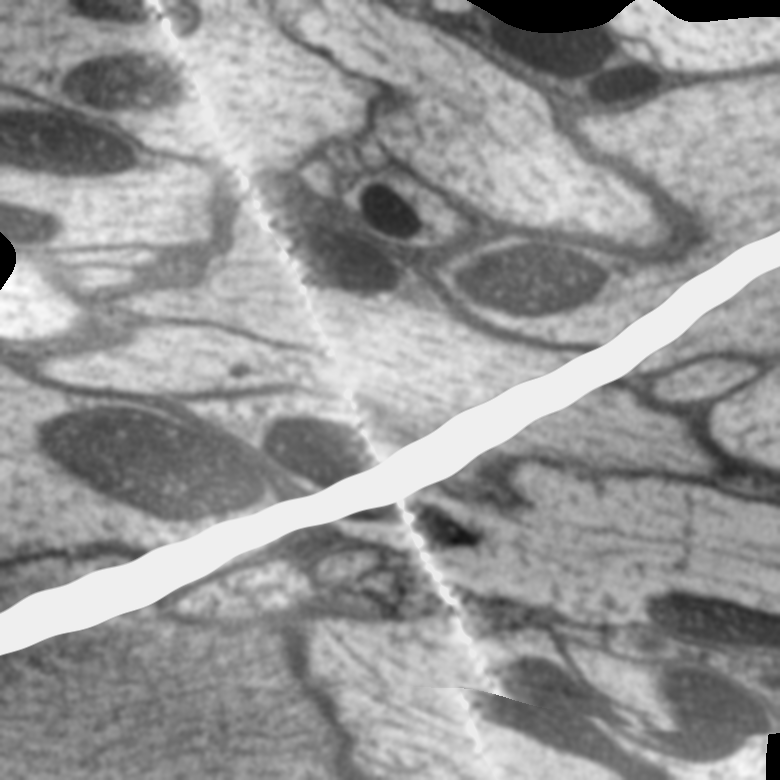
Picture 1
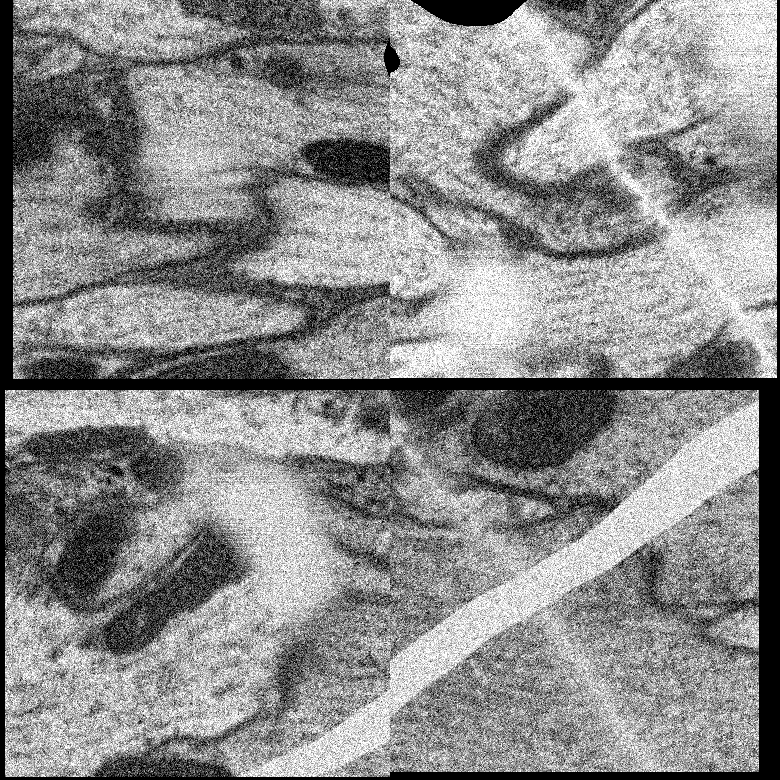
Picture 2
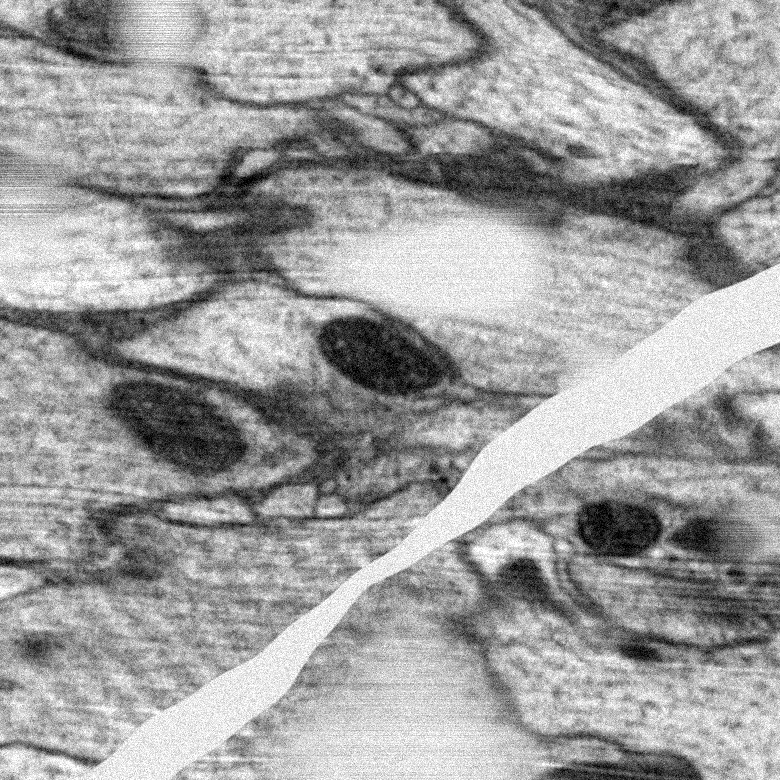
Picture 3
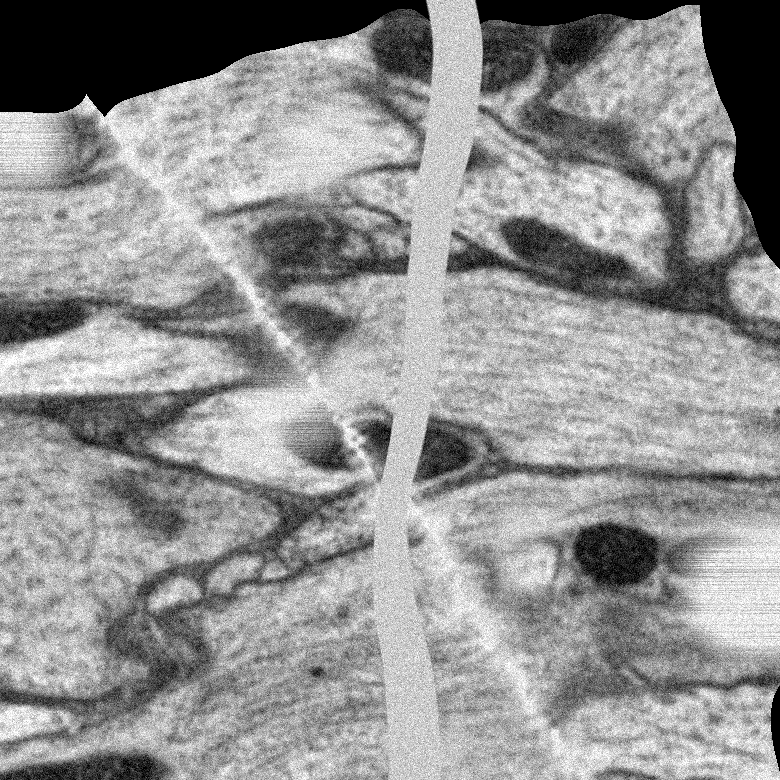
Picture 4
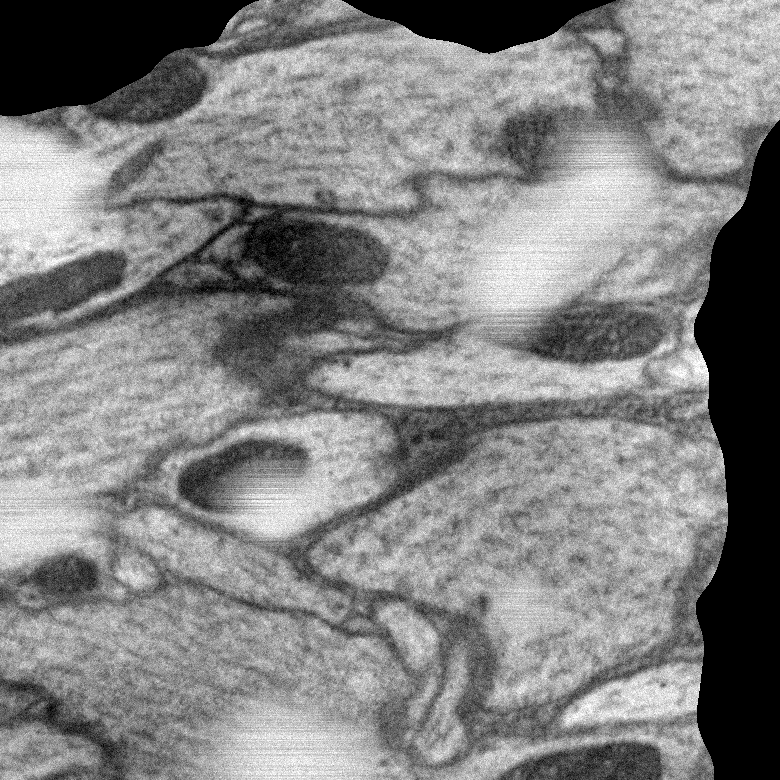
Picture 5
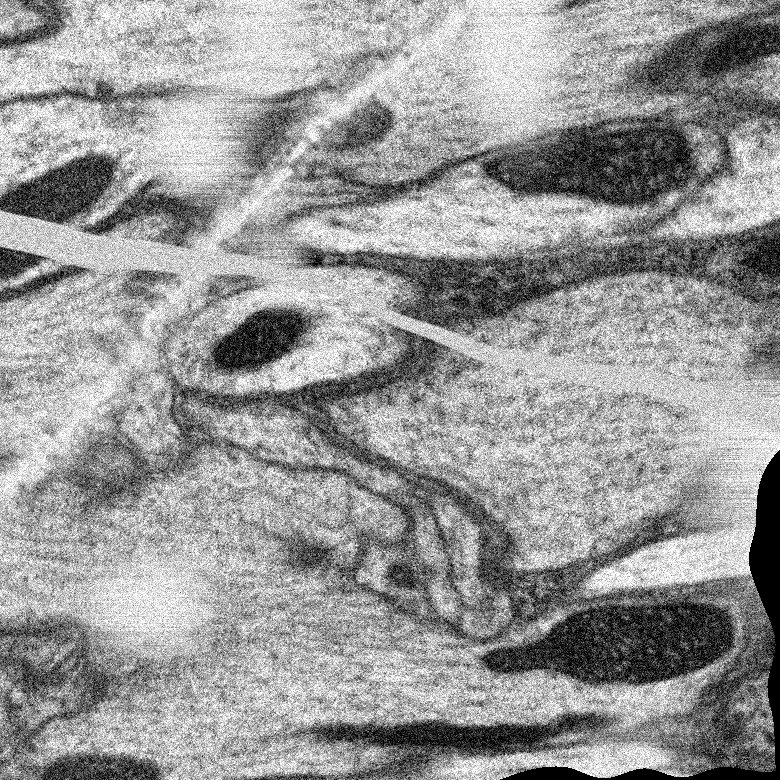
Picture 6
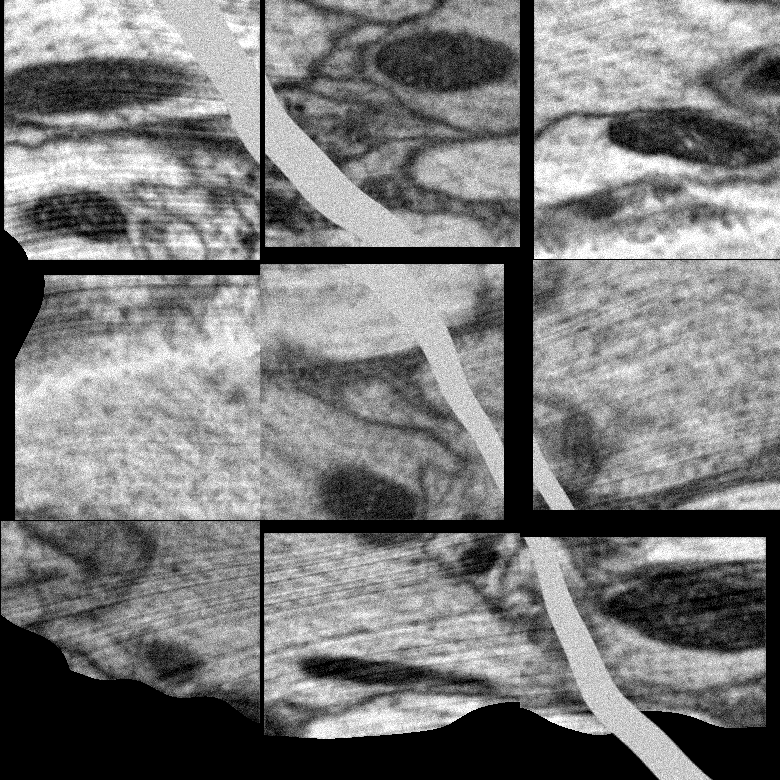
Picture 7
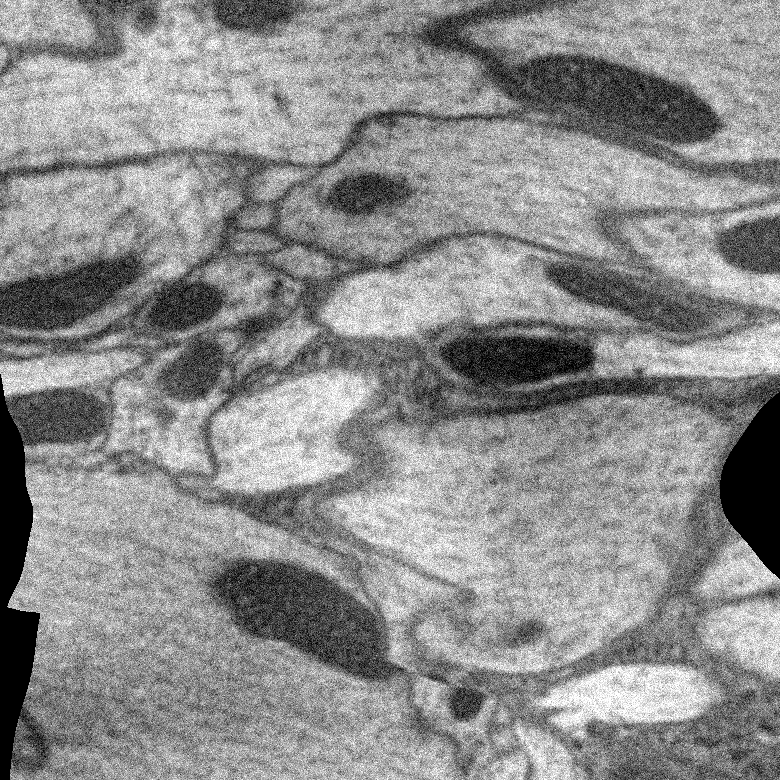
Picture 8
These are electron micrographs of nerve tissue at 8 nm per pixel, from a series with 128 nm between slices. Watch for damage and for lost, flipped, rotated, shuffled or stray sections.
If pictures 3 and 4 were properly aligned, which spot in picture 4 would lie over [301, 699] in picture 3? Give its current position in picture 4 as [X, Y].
[248, 732]

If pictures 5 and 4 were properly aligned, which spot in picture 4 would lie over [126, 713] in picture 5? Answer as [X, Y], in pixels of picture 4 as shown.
[568, 697]

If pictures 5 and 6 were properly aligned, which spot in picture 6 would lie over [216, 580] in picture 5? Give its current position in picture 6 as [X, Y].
[259, 443]

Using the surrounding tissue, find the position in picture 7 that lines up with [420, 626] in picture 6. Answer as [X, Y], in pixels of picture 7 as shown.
[483, 581]

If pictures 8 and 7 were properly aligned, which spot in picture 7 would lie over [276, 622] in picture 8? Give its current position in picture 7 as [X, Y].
[321, 506]

